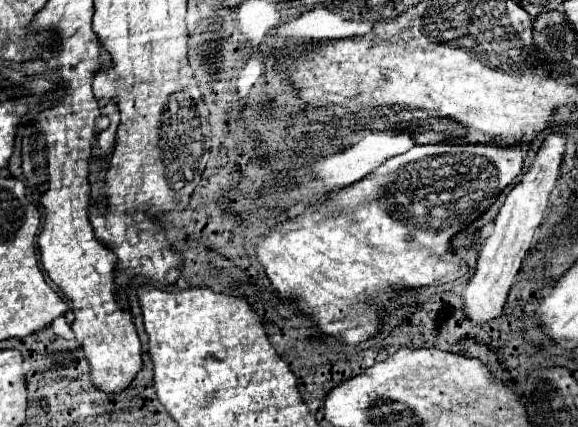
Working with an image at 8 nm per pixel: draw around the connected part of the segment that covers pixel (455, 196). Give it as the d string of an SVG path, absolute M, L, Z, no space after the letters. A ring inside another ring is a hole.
M414 145L410 151L388 159L326 205L272 225L258 241L256 255L280 297L298 301L300 311L312 315L322 333L354 345L378 331L384 305L402 287L440 285L468 271L466 263L450 253L450 239L482 215L496 199L496 193L510 185L520 171L522 145ZM366 299L372 299L374 307L366 307Z

